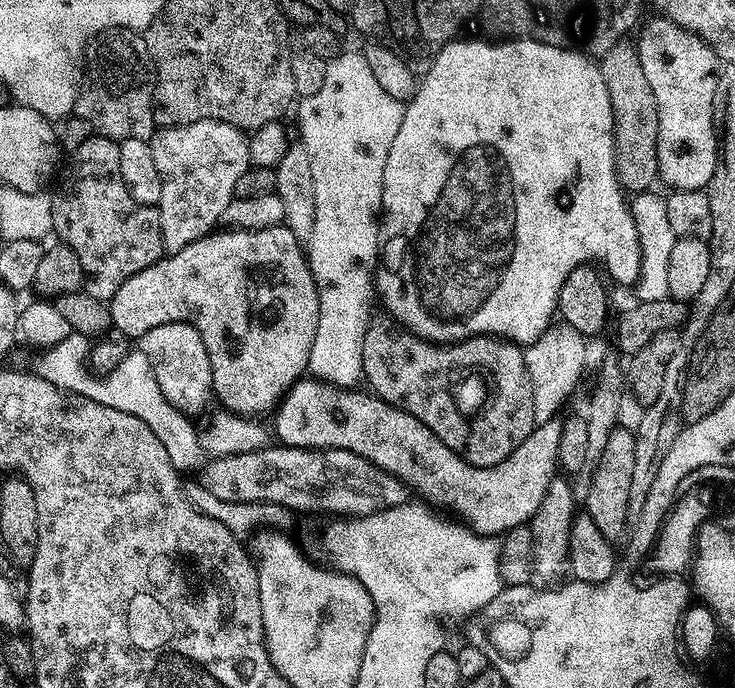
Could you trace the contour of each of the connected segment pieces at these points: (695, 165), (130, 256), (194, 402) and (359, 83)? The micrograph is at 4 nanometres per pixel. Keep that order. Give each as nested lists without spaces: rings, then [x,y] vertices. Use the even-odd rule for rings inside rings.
[[[656,18],[653,24],[645,23],[639,33],[640,40],[635,41],[636,52],[642,62],[642,70],[646,74],[646,82],[650,82],[650,90],[656,95],[658,106],[658,170],[659,179],[665,180],[669,189],[682,190],[707,189],[710,178],[718,170],[718,121],[716,119],[716,81],[718,79],[718,61],[714,50],[702,42],[694,33],[687,32],[673,20]]]
[[[93,134],[66,161],[68,165],[63,165],[58,176],[60,189],[51,197],[52,226],[59,243],[78,254],[78,262],[82,262],[83,291],[108,302],[122,282],[165,255],[160,213],[139,204],[130,194],[120,169],[119,143],[109,136]]]
[[[166,322],[162,326],[154,326],[154,330],[146,330],[146,334],[139,336],[138,351],[146,354],[150,362],[150,370],[154,370],[156,388],[162,390],[166,402],[170,402],[170,406],[174,406],[185,416],[195,417],[195,412],[202,411],[207,406],[208,399],[210,401],[213,399],[210,358],[206,354],[206,346],[202,346],[202,334],[198,334],[194,326],[186,322]]]
[[[341,51],[339,56],[327,61],[327,66],[326,78],[322,82],[322,90],[318,90],[318,94],[314,94],[313,96],[303,97],[299,101],[300,109],[298,109],[299,104],[295,109],[295,112],[297,111],[296,116],[300,119],[301,137],[299,136],[299,139],[308,150],[310,174],[314,174],[314,230],[306,242],[306,255],[316,287],[320,289],[318,330],[314,330],[314,346],[310,346],[310,358],[312,359],[312,364],[316,366],[322,363],[323,360],[352,360],[352,362],[358,362],[362,358],[362,346],[360,342],[364,339],[364,331],[367,330],[370,323],[370,315],[368,316],[368,298],[369,296],[371,298],[374,292],[374,273],[380,255],[382,178],[384,177],[386,158],[390,154],[390,146],[394,146],[394,137],[398,134],[398,126],[402,126],[402,118],[404,117],[405,110],[405,105],[401,101],[390,98],[390,94],[386,94],[386,90],[382,90],[382,86],[378,86],[378,82],[374,82],[374,74],[370,74],[370,66],[366,62],[366,58],[359,51]]]

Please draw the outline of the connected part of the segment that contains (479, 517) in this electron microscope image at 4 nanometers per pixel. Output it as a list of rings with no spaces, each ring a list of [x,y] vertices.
[[[301,378],[296,385],[285,394],[275,409],[276,436],[285,448],[341,448],[350,450],[386,470],[407,484],[413,493],[416,492],[421,501],[427,502],[433,509],[443,510],[453,517],[459,518],[472,531],[483,536],[499,537],[511,528],[527,525],[532,515],[542,506],[542,498],[546,498],[546,490],[558,468],[558,438],[562,438],[563,423],[559,419],[545,424],[537,424],[531,434],[502,462],[489,468],[479,468],[466,462],[446,442],[438,438],[425,424],[418,422],[408,412],[387,404],[375,394],[364,392],[343,392],[324,380],[308,380]]]

